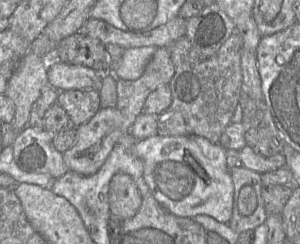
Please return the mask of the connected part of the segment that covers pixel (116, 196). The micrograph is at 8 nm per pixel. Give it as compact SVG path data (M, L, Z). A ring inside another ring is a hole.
M123 173L115 174L109 185L110 213L122 221L132 218L141 206L142 197L133 179Z

